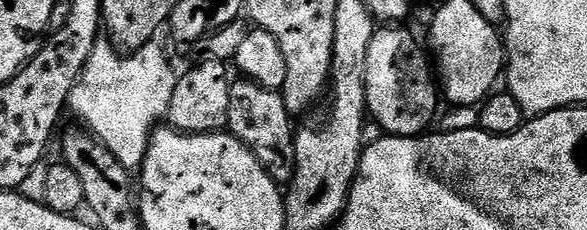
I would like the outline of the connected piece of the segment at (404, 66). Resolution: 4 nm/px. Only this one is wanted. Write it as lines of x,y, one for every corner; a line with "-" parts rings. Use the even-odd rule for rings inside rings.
381,26
374,31
371,47
367,49
365,106
372,123
374,120
382,133
420,136
428,129
425,127
432,122
433,115
434,120
438,115
439,84
423,44
422,48
405,26

